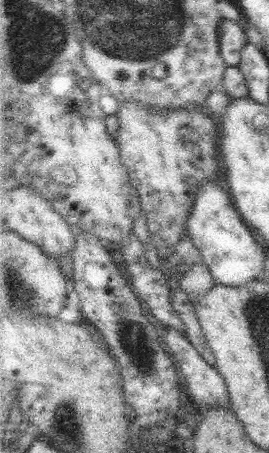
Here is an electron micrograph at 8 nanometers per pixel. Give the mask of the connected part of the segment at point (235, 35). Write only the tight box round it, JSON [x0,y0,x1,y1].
[221,18,252,66]

